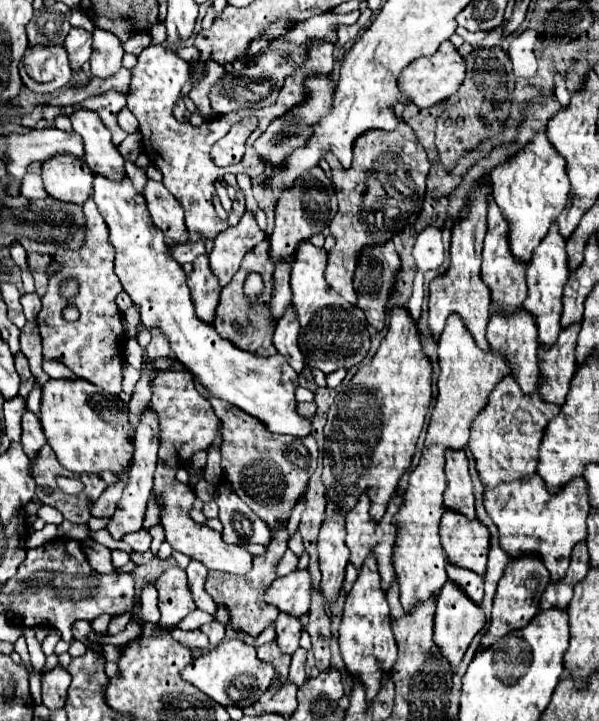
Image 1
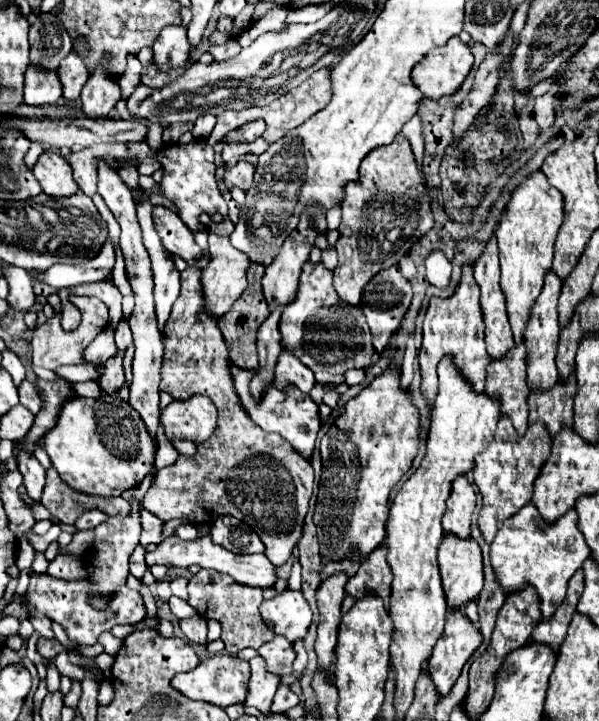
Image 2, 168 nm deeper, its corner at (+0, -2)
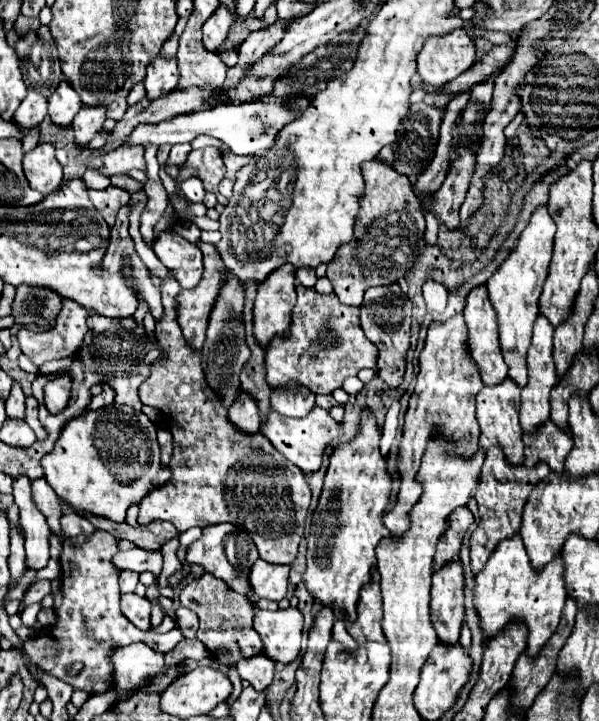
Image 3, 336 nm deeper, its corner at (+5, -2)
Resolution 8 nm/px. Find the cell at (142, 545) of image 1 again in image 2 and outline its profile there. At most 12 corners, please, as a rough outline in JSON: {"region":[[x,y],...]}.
{"region":[[136,546],[130,558],[130,574],[142,580],[146,572],[144,548]]}

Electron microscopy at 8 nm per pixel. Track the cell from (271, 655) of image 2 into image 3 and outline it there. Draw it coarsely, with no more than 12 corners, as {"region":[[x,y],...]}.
{"region":[[265,654],[243,658],[239,676],[265,690],[275,676],[275,660]]}

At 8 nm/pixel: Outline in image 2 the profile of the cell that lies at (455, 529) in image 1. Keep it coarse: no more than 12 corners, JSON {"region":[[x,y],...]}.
{"region":[[444,536],[438,566],[448,608],[476,600],[482,552],[472,538]]}

